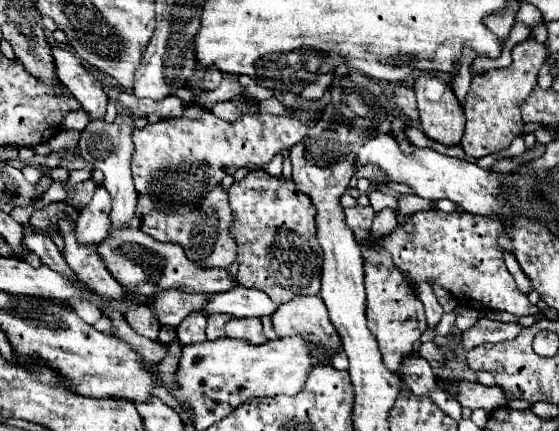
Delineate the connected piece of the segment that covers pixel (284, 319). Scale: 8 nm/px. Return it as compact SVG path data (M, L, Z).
M297 296L287 304L281 304L271 316L273 330L277 336L309 334L317 342L325 342L331 350L341 348L337 330L333 328L327 308L319 296Z

